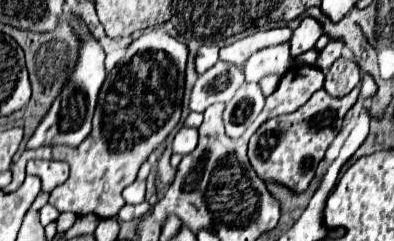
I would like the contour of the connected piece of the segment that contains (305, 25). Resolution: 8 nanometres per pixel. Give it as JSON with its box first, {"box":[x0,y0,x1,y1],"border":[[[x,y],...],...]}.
{"box":[289,17,323,57],"border":[[[305,17],[301,21],[301,25],[291,35],[291,41],[289,41],[291,43],[291,57],[297,57],[297,55],[305,53],[307,49],[311,49],[321,35],[323,35],[321,25],[313,17]]]}

